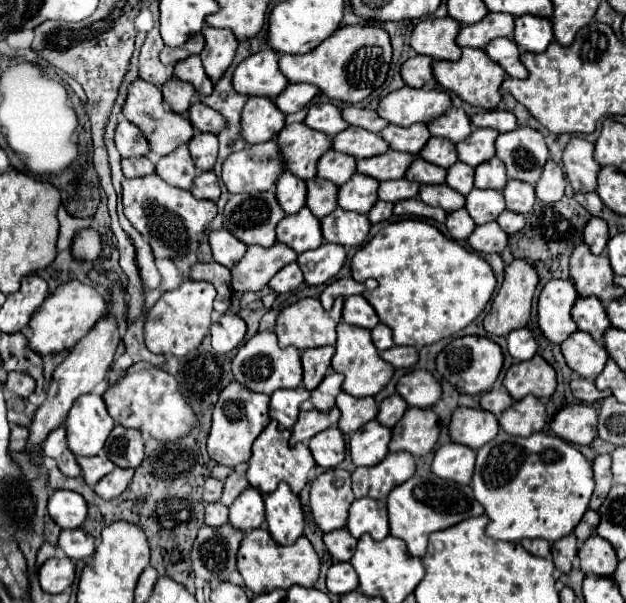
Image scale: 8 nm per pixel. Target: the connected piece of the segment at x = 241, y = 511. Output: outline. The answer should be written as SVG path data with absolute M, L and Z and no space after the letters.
M247 487L229 507L229 521L241 531L251 531L265 525L263 495L255 487Z

